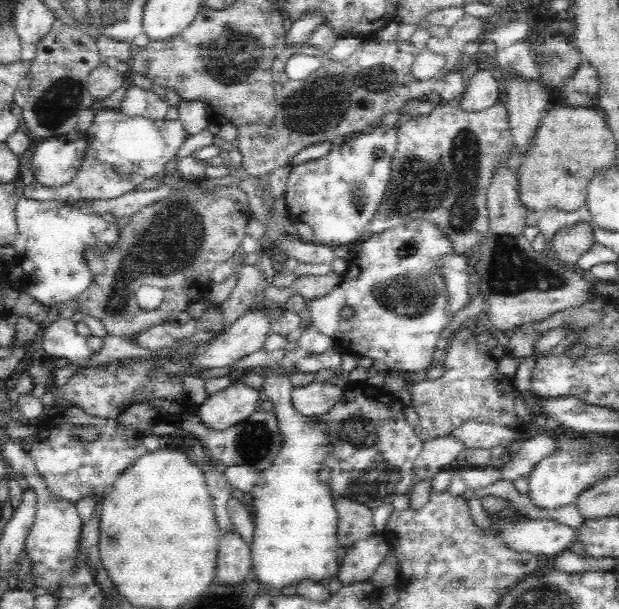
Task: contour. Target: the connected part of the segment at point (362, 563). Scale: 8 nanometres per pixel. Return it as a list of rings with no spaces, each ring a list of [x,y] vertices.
[[[383,534],[357,542],[348,549],[344,563],[340,565],[338,580],[343,586],[368,580],[391,551]]]

